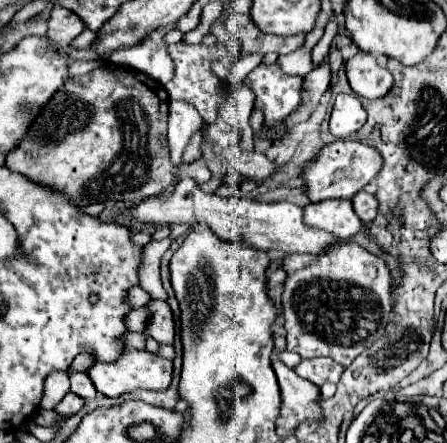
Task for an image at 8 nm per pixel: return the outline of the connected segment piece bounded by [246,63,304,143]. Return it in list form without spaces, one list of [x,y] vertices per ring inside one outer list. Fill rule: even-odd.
[[[274,63],[274,65],[258,65],[248,77],[246,77],[246,85],[254,91],[256,99],[254,99],[254,109],[260,109],[262,115],[264,115],[264,123],[262,123],[262,129],[258,133],[258,139],[268,139],[270,143],[276,143],[276,141],[282,141],[290,135],[290,129],[288,131],[280,131],[280,135],[272,135],[272,127],[284,119],[284,115],[290,115],[296,107],[300,107],[302,103],[302,81],[304,77],[298,77],[298,75],[286,75],[282,73],[280,65]]]

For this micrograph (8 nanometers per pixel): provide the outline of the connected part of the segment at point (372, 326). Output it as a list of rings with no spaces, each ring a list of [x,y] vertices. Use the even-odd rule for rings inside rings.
[[[346,241],[340,247],[332,247],[326,255],[286,255],[284,269],[288,273],[282,293],[282,307],[284,307],[284,329],[288,351],[296,351],[304,359],[314,357],[330,357],[336,363],[348,367],[352,359],[356,359],[364,349],[368,349],[374,339],[384,335],[384,329],[390,321],[392,313],[392,275],[386,261],[370,251],[362,249],[360,245]]]

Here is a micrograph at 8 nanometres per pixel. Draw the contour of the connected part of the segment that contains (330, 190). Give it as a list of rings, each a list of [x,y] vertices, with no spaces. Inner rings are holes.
[[[338,139],[330,145],[326,145],[318,159],[308,163],[304,179],[306,179],[306,189],[308,189],[308,199],[310,201],[324,201],[324,199],[352,199],[358,191],[362,191],[380,171],[382,167],[382,155],[360,141],[350,141],[350,139]]]

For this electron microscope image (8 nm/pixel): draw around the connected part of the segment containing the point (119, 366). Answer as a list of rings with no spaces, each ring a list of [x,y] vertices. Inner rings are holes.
[[[128,349],[122,359],[114,363],[94,363],[88,371],[92,383],[96,385],[98,393],[106,397],[120,397],[124,393],[132,393],[136,389],[148,389],[148,391],[164,391],[170,387],[172,381],[172,361],[162,359],[160,355],[152,355],[148,351],[136,351]]]

